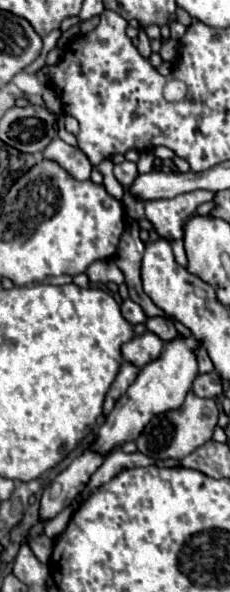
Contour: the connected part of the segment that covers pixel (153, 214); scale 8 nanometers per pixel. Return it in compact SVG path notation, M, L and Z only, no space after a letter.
M195 190L187 194L179 194L171 200L155 200L145 204L145 218L153 224L155 232L167 242L175 242L183 238L183 228L189 222L189 216L203 202L203 198L211 198L213 194L207 190Z

